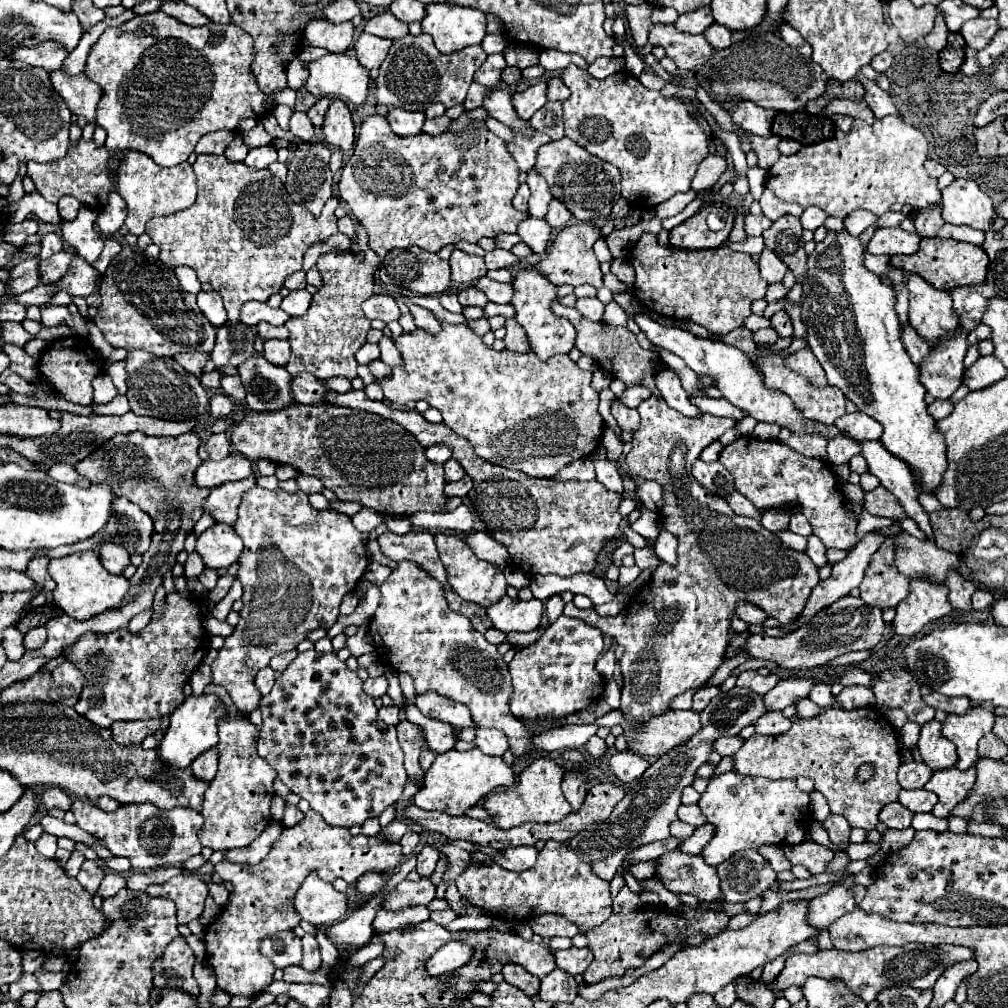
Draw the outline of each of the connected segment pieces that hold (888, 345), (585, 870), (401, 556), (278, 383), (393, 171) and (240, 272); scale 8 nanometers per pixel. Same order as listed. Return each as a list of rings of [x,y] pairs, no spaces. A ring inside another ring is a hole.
[[[828,232],[826,240],[816,244],[816,252],[808,256],[808,274],[804,278],[802,318],[808,330],[808,346],[822,364],[830,384],[838,386],[862,412],[870,414],[884,428],[880,438],[882,446],[906,462],[918,478],[922,494],[934,494],[942,484],[946,470],[946,444],[944,436],[936,430],[936,420],[928,414],[924,402],[924,386],[918,382],[918,366],[910,360],[900,340],[900,320],[894,310],[894,290],[880,282],[876,274],[862,266],[864,246],[858,238],[844,232]]]
[[[548,840],[540,850],[534,868],[524,872],[510,872],[496,864],[492,866],[468,866],[458,878],[456,886],[470,904],[490,912],[494,918],[504,920],[532,920],[542,914],[562,914],[580,928],[582,934],[600,926],[612,914],[610,884],[594,874],[594,870],[582,862],[562,842]]]
[[[428,530],[422,532],[408,532],[404,536],[386,532],[382,534],[382,538],[378,540],[382,542],[380,550],[386,558],[394,560],[394,562],[416,562],[420,568],[424,568],[424,572],[428,572],[430,578],[436,578],[446,594],[446,600],[450,606],[454,604],[464,604],[462,598],[458,598],[456,594],[452,594],[452,590],[448,590],[448,580],[444,574],[444,566],[436,554],[436,544],[434,544],[434,536]]]
[[[254,352],[248,362],[238,368],[242,384],[246,388],[246,404],[256,412],[276,412],[292,402],[290,380],[292,376],[284,366],[268,362],[262,354]]]
[[[466,110],[440,136],[398,136],[390,130],[386,118],[376,114],[368,116],[362,124],[356,148],[342,170],[340,196],[352,216],[366,226],[368,244],[380,258],[390,250],[406,250],[408,246],[438,252],[460,240],[476,244],[484,236],[496,238],[502,232],[516,232],[518,224],[530,216],[512,206],[518,190],[518,174],[520,170],[506,144],[486,128],[484,120],[472,120]]]
[[[200,154],[194,162],[194,174],[198,178],[198,198],[188,210],[180,210],[170,216],[152,218],[146,224],[146,234],[154,244],[162,248],[160,260],[170,266],[188,266],[198,274],[200,282],[210,282],[212,288],[222,296],[228,320],[236,322],[240,318],[240,306],[248,300],[266,302],[272,294],[278,294],[284,280],[302,268],[304,252],[318,240],[330,238],[338,232],[334,210],[340,204],[338,198],[330,198],[320,216],[304,210],[304,206],[288,200],[284,184],[272,176],[268,168],[256,170],[244,162],[228,162],[224,156]]]

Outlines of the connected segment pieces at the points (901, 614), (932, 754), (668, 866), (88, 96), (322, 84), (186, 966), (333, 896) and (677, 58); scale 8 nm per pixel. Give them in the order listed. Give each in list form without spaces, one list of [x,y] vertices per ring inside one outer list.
[[[922,578],[910,580],[910,594],[896,606],[896,618],[892,622],[894,632],[900,636],[916,636],[930,622],[936,622],[950,614],[948,588],[928,584]]]
[[[930,720],[922,726],[922,732],[920,732],[918,752],[930,770],[952,768],[958,760],[956,748],[948,738],[942,736],[940,730],[942,730],[942,724],[938,720]]]
[[[672,850],[658,858],[656,876],[674,894],[694,894],[704,902],[718,902],[724,898],[716,868],[708,866],[702,856]]]
[[[64,70],[50,72],[50,82],[72,114],[84,116],[88,122],[96,122],[96,106],[102,98],[102,88],[98,84],[84,74],[70,76]]]
[[[326,54],[308,64],[310,78],[306,90],[314,96],[336,96],[360,106],[368,98],[370,72],[360,66],[356,56]]]
[[[178,936],[174,942],[168,944],[164,954],[156,958],[152,964],[152,974],[154,974],[154,986],[172,986],[180,988],[190,994],[200,994],[198,984],[192,976],[192,966],[194,966],[194,952],[186,944],[182,936]]]
[[[316,872],[308,874],[304,884],[298,888],[294,906],[302,920],[322,926],[322,924],[334,924],[344,918],[348,910],[348,896],[346,892],[334,890],[332,884],[318,878]]]
[[[656,24],[650,30],[650,42],[662,46],[666,56],[670,56],[682,70],[694,70],[696,66],[706,64],[714,50],[702,34],[680,32],[674,24]]]

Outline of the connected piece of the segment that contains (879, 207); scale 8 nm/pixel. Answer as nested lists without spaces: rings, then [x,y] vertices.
[[[886,116],[874,120],[874,124],[866,124],[864,120],[854,120],[850,132],[836,130],[836,136],[812,146],[802,146],[792,156],[782,156],[778,162],[768,170],[766,188],[770,188],[778,198],[786,202],[796,202],[802,208],[818,206],[826,214],[836,218],[846,218],[850,212],[862,208],[870,210],[872,214],[880,216],[890,210],[892,204],[910,204],[912,208],[924,208],[930,204],[940,202],[940,190],[936,186],[936,178],[930,178],[924,170],[928,142],[924,134],[906,124],[900,116]]]

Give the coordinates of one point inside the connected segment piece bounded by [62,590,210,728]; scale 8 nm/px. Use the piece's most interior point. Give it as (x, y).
(129, 677)

